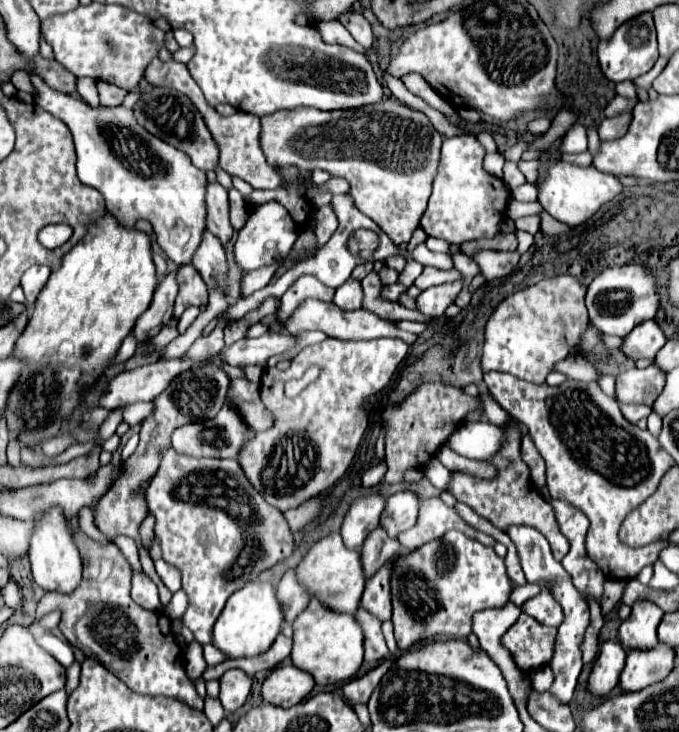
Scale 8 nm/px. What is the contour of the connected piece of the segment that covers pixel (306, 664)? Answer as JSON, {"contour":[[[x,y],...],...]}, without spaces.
{"contour":[[[312,599],[294,621],[294,647],[290,659],[294,667],[310,673],[316,685],[330,685],[356,675],[364,657],[362,641],[362,629],[354,615],[328,611],[318,603],[318,599]]]}

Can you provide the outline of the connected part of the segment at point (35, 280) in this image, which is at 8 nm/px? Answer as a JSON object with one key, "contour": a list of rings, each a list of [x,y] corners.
{"contour":[[[34,265],[22,275],[22,289],[24,289],[24,295],[26,295],[28,307],[34,305],[38,293],[44,289],[48,277],[50,277],[50,267],[44,267],[44,265]]]}

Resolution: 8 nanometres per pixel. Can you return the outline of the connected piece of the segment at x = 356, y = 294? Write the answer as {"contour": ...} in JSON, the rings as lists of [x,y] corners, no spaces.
{"contour":[[[348,279],[342,287],[336,289],[336,295],[334,295],[334,303],[346,311],[352,311],[352,309],[360,309],[362,307],[362,287],[360,287],[360,281],[356,279]]]}

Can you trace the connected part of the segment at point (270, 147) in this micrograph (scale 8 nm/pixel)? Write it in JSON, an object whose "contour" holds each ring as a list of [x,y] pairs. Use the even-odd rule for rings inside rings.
{"contour":[[[386,99],[382,103],[360,107],[354,111],[318,111],[310,107],[300,107],[294,111],[276,111],[260,119],[260,147],[266,161],[272,167],[296,165],[302,171],[324,169],[334,177],[346,177],[352,183],[350,195],[356,207],[368,215],[396,245],[408,243],[412,233],[420,225],[420,217],[426,211],[428,197],[432,193],[432,183],[438,173],[442,135],[432,127],[430,119],[402,105],[396,99]]]}

